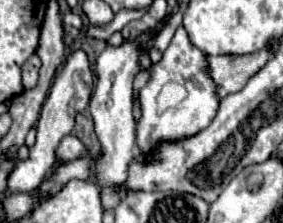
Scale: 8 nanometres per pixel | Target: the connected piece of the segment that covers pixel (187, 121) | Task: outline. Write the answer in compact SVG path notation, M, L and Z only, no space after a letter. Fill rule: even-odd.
M183 26L177 28L169 48L163 52L161 60L153 66L151 80L139 92L139 100L141 100L143 116L137 122L137 148L139 148L139 154L145 158L149 158L151 152L161 142L179 142L179 140L197 136L213 120L213 114L217 112L217 106L219 106L219 98L215 94L213 80L209 78L209 74L205 70L205 54L189 42ZM169 82L183 86L187 90L187 98L183 102L179 102L175 108L161 110L161 108L157 108L157 96L159 96L161 88Z

